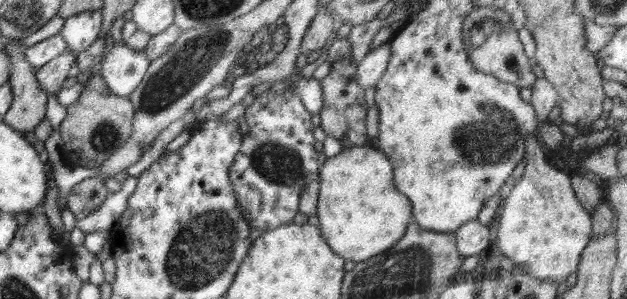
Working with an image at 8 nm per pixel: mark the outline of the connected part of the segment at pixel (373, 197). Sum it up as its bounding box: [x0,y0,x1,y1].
[317,142,412,263]

